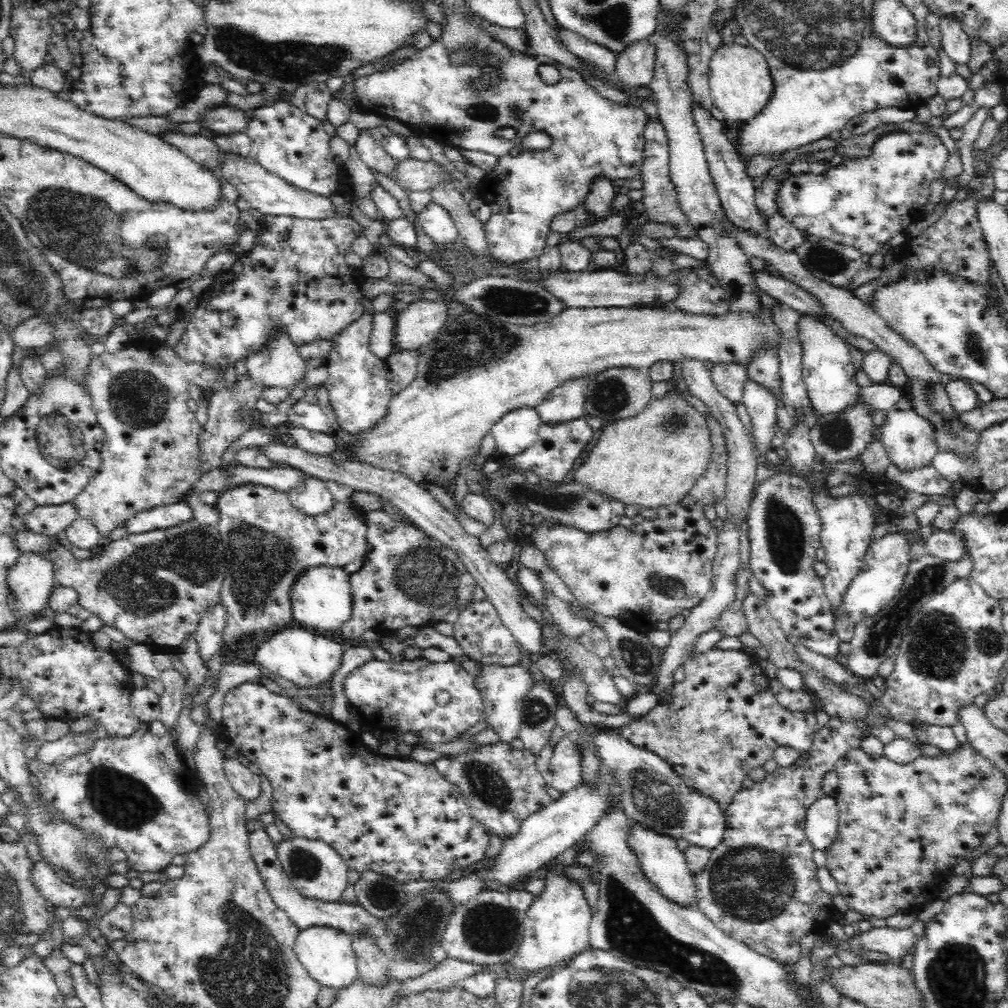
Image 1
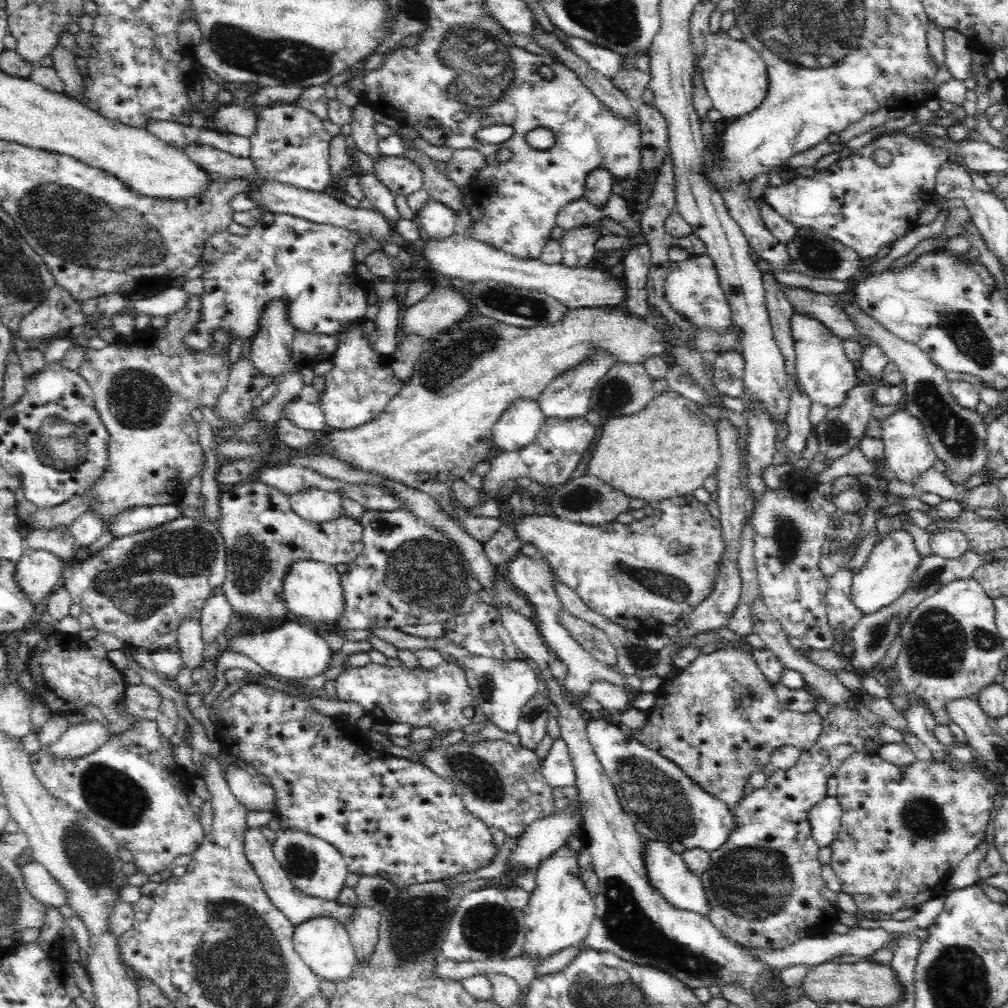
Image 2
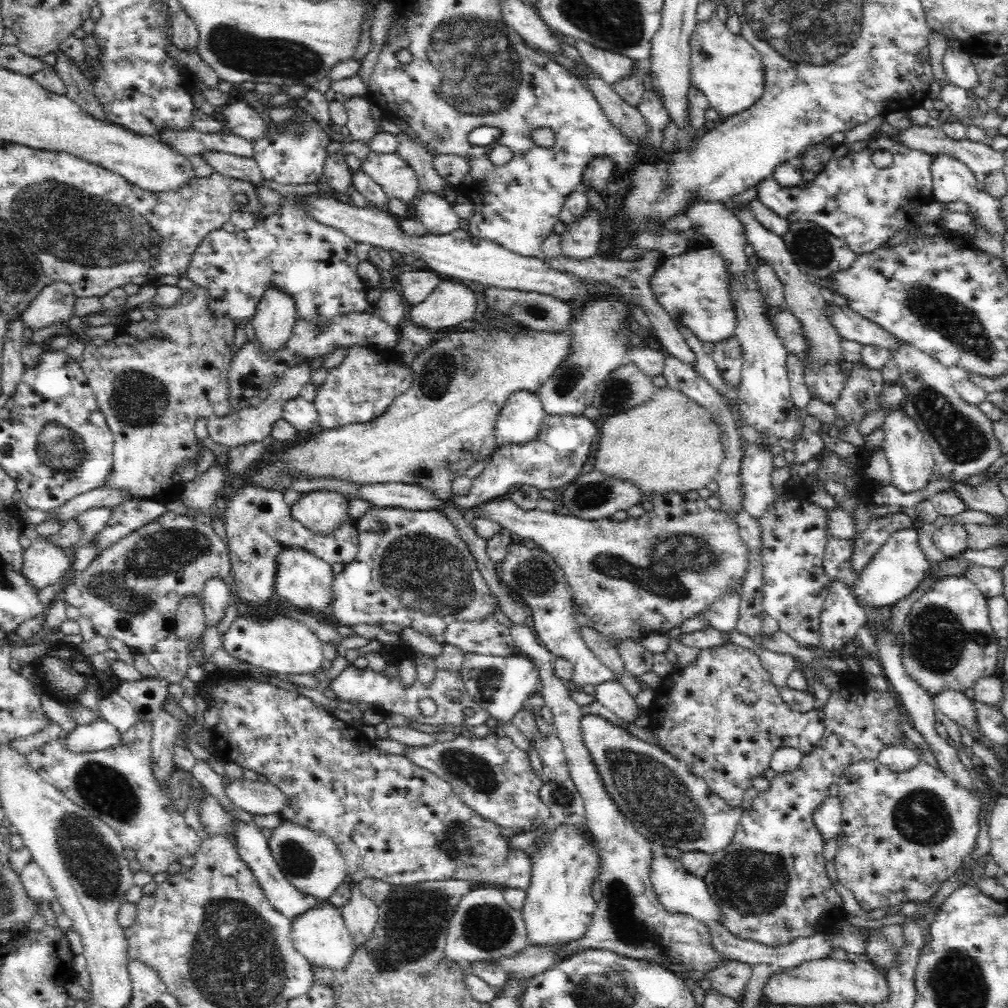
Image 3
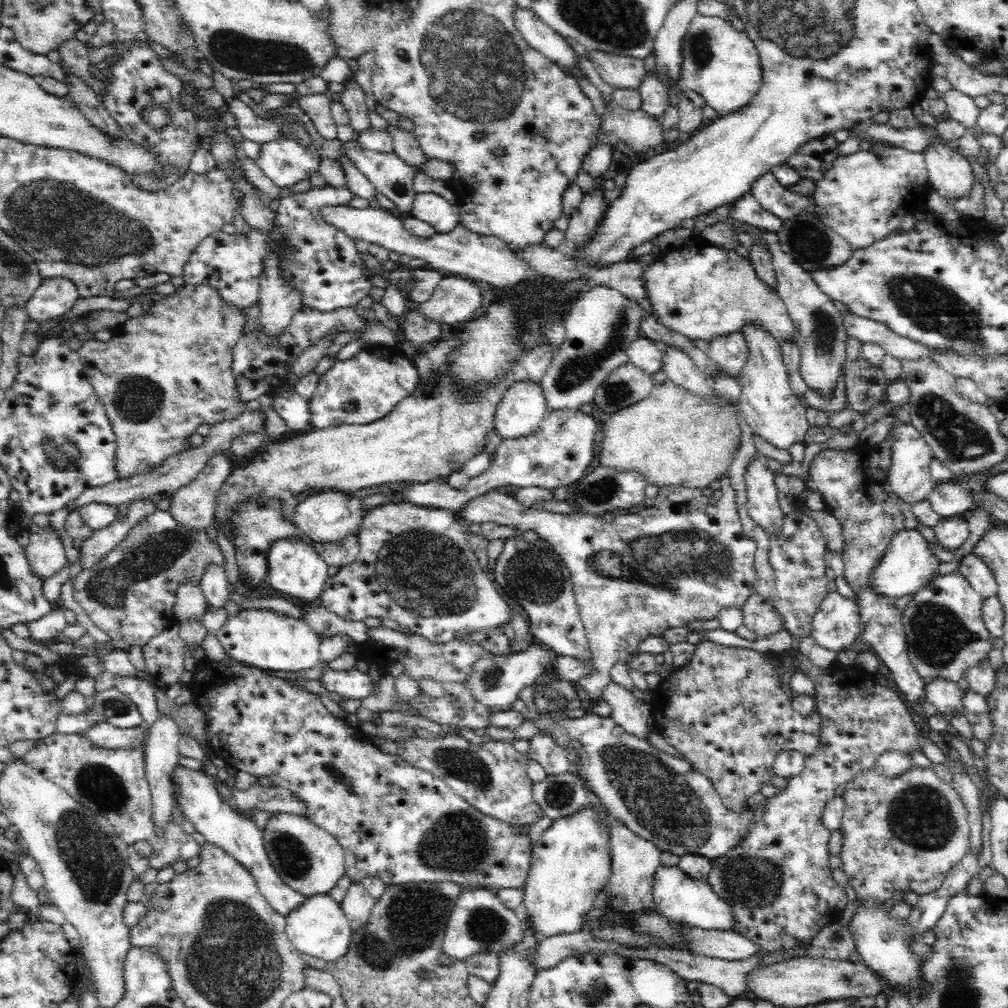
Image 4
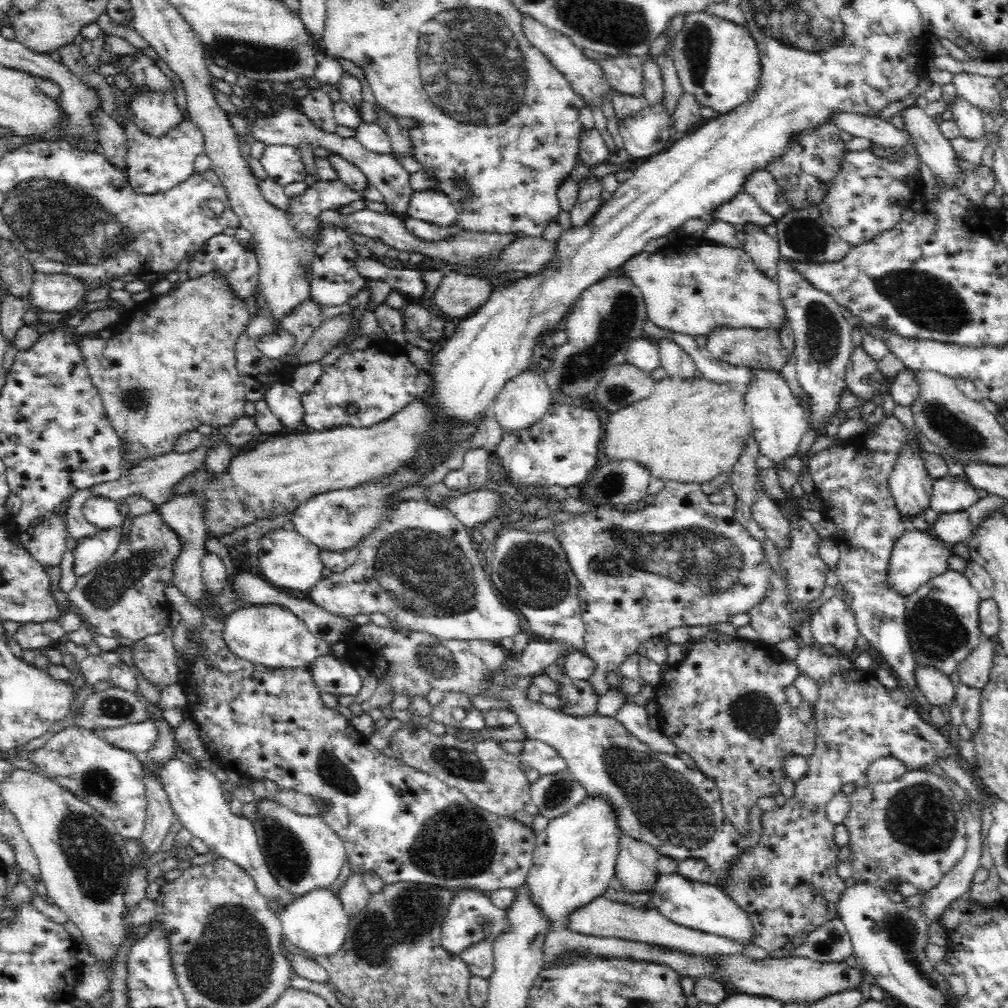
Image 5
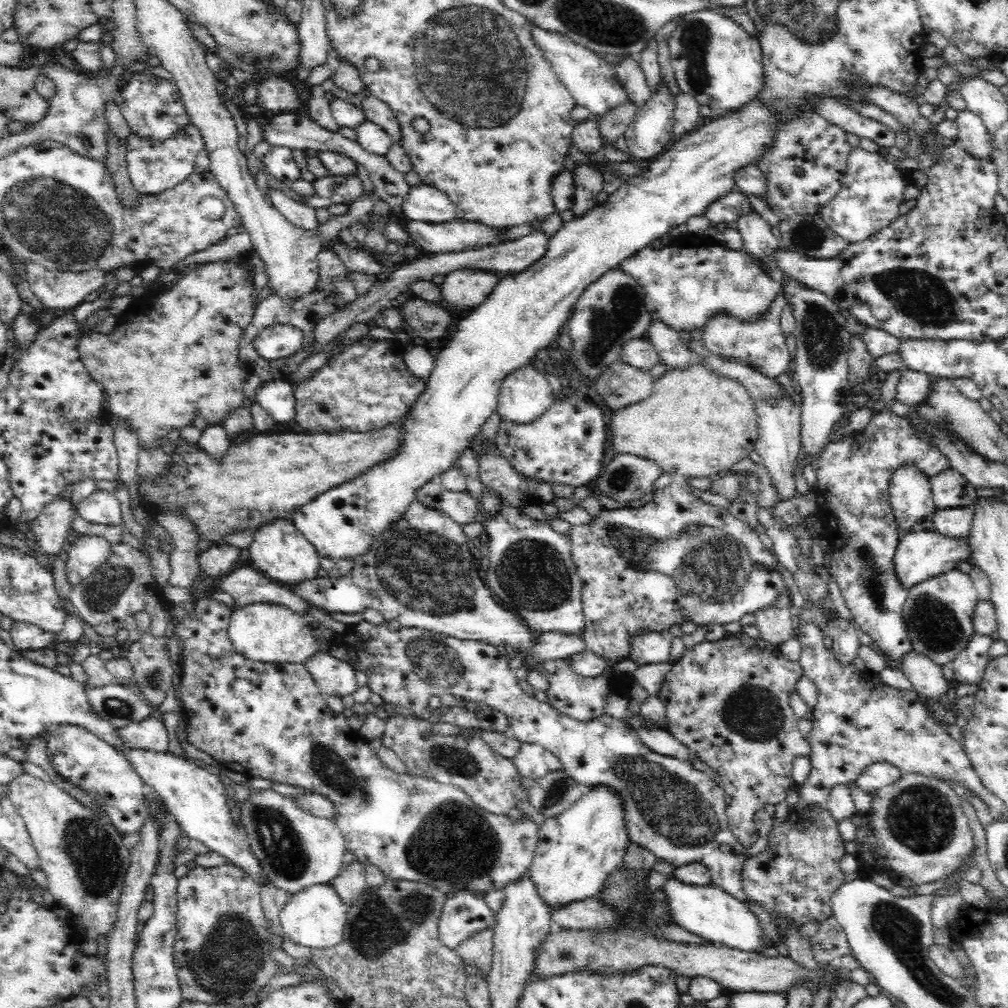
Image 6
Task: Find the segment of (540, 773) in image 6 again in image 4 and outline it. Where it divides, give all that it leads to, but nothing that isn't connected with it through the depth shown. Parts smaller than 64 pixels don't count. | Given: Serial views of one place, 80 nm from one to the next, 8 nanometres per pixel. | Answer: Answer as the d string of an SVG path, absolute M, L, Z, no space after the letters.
M537 734L530 740L528 760L538 762L545 770L547 776L560 776L569 772L569 760L567 752L558 741L552 738L542 738Z

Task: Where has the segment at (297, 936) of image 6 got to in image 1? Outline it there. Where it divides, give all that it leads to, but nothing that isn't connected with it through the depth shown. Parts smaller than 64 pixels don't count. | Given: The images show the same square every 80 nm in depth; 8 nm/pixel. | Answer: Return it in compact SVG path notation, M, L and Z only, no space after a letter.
M319 926L302 930L296 938L293 951L307 973L319 982L320 986L326 986L330 990L342 990L356 982L358 969L354 959L352 937L339 930Z

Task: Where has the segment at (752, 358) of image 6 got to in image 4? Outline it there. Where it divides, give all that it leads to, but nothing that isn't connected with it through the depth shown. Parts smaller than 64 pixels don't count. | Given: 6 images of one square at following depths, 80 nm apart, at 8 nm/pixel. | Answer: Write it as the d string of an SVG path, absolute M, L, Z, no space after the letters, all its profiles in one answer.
M734 332L730 336L715 338L709 343L706 353L724 376L739 380L740 371L748 360L748 351L742 333Z

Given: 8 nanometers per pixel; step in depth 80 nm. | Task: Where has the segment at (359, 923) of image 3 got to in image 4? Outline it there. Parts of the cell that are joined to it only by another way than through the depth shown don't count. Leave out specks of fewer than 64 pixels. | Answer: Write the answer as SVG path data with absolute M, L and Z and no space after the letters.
M352 881L339 905L349 922L353 934L356 934L360 928L368 926L370 912L374 908L374 904L376 904L376 899L372 898L372 895L361 883Z

